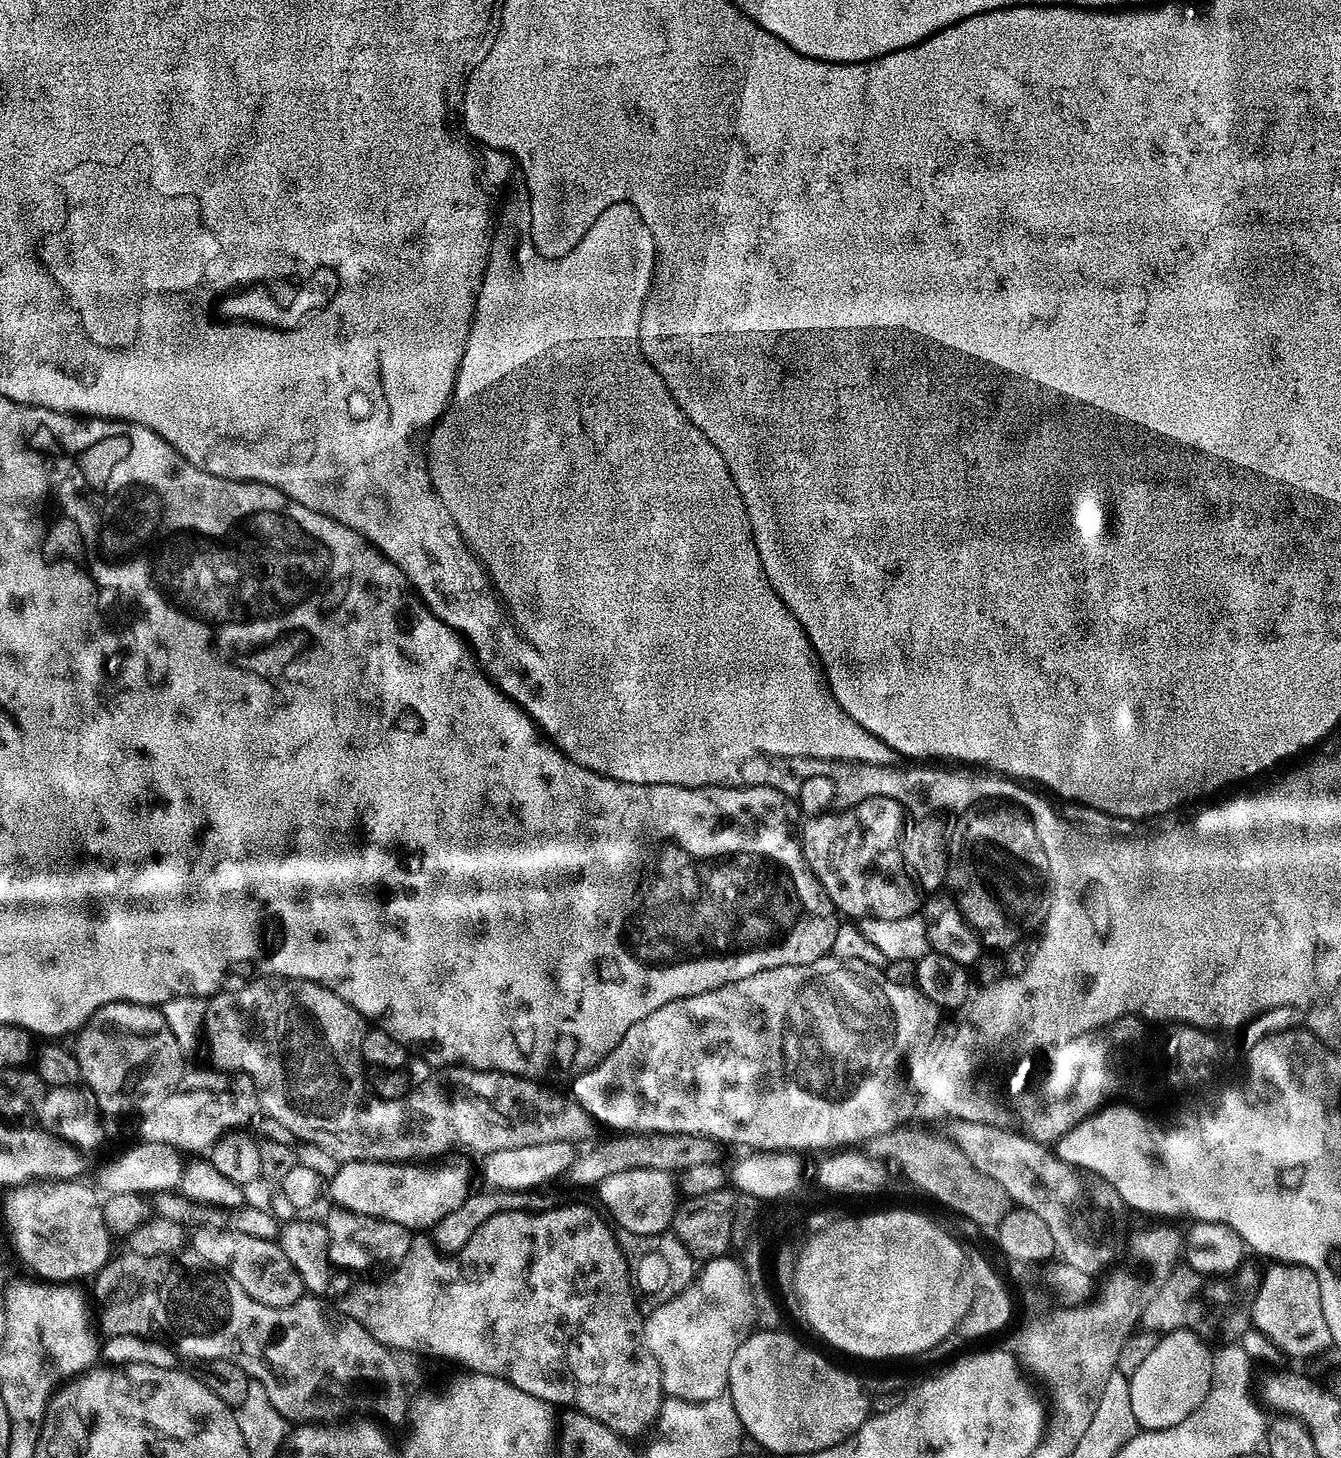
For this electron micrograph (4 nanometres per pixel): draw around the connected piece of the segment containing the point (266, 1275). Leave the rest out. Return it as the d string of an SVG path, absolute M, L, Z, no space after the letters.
M200 1226L197 1229L196 1233L191 1233L190 1248L201 1256L199 1259L207 1267L234 1278L234 1282L238 1282L238 1286L242 1286L242 1290L246 1290L246 1294L254 1298L254 1302L262 1302L262 1306L281 1308L293 1304L296 1299L305 1295L306 1289L300 1281L300 1275L296 1273L290 1258L286 1258L282 1246L276 1240L238 1234L229 1228Z

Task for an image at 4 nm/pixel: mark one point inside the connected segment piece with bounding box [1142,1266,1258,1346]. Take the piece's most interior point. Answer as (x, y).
(1219, 1310)

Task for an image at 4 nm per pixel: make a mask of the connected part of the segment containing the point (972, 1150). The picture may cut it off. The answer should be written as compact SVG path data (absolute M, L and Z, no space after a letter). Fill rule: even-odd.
M953 1121L952 1132L950 1131L950 1138L955 1141L956 1145L967 1154L970 1162L973 1163L976 1170L980 1170L982 1174L986 1174L987 1177L994 1179L998 1182L1000 1186L1007 1192L1009 1201L1020 1207L1022 1209L1030 1210L1031 1213L1037 1214L1038 1218L1041 1218L1042 1222L1045 1222L1046 1226L1050 1229L1050 1234L1053 1235L1054 1244L1056 1246L1056 1252L1059 1256L1059 1259L1070 1266L1073 1266L1083 1272L1090 1274L1091 1276L1097 1275L1097 1272L1104 1269L1116 1256L1116 1242L1109 1236L1110 1228L1118 1227L1122 1218L1119 1215L1119 1212L1126 1212L1127 1205L1122 1202L1121 1194L1118 1190L1114 1189L1114 1186L1107 1182L1106 1179L1100 1177L1093 1177L1092 1173L1086 1171L1080 1171L1075 1169L1070 1164L1066 1163L1064 1160L1060 1160L1055 1156L1055 1153L1044 1144L1038 1143L1036 1140L1033 1140L1032 1137L1028 1137L1019 1131L1012 1132L1006 1129L1006 1126L997 1125L997 1124L986 1124L986 1123L970 1123L970 1121Z

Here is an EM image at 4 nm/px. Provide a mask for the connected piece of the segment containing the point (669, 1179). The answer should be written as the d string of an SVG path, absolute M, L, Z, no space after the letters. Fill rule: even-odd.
M635 1168L606 1178L602 1181L603 1188L604 1204L609 1212L607 1215L621 1229L638 1235L652 1236L667 1233L673 1227L678 1207L678 1199L676 1200L678 1180L673 1173L649 1168Z

